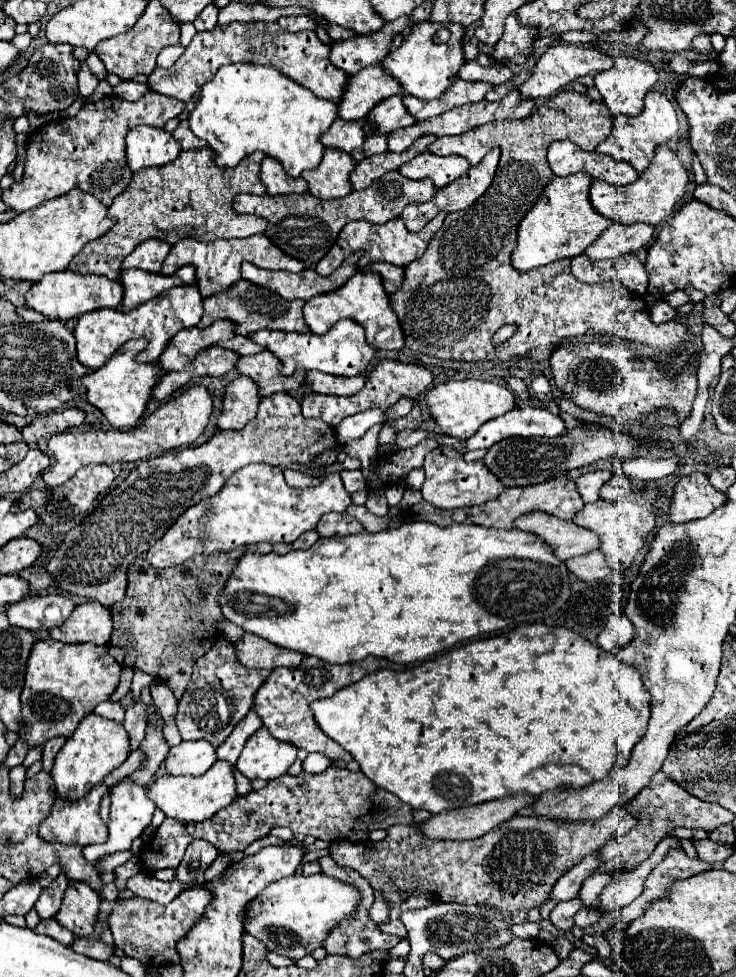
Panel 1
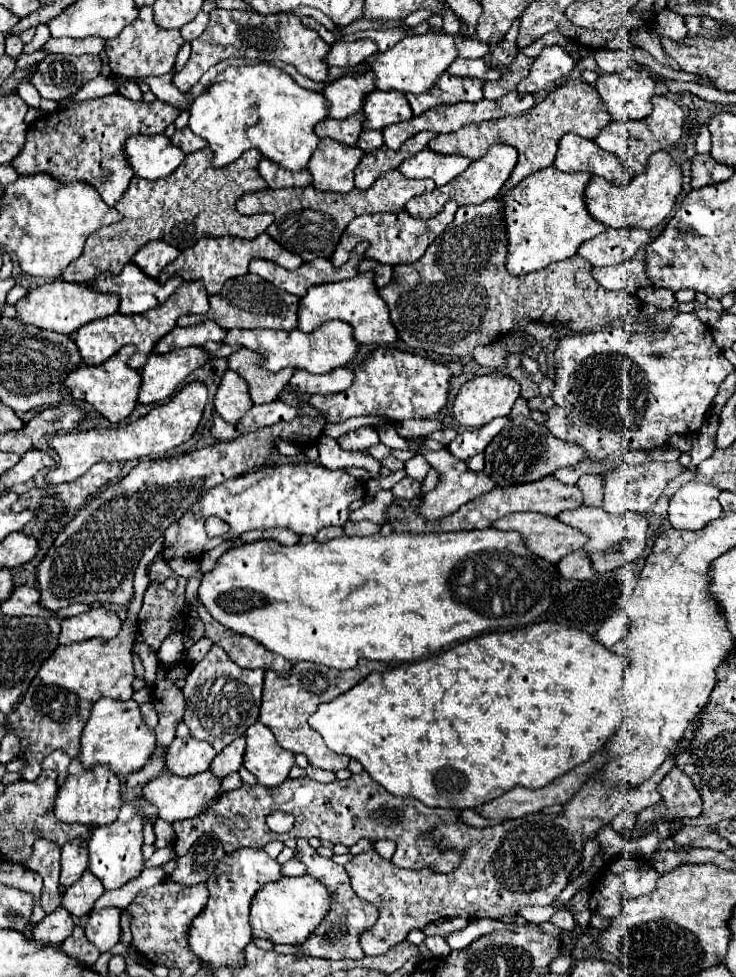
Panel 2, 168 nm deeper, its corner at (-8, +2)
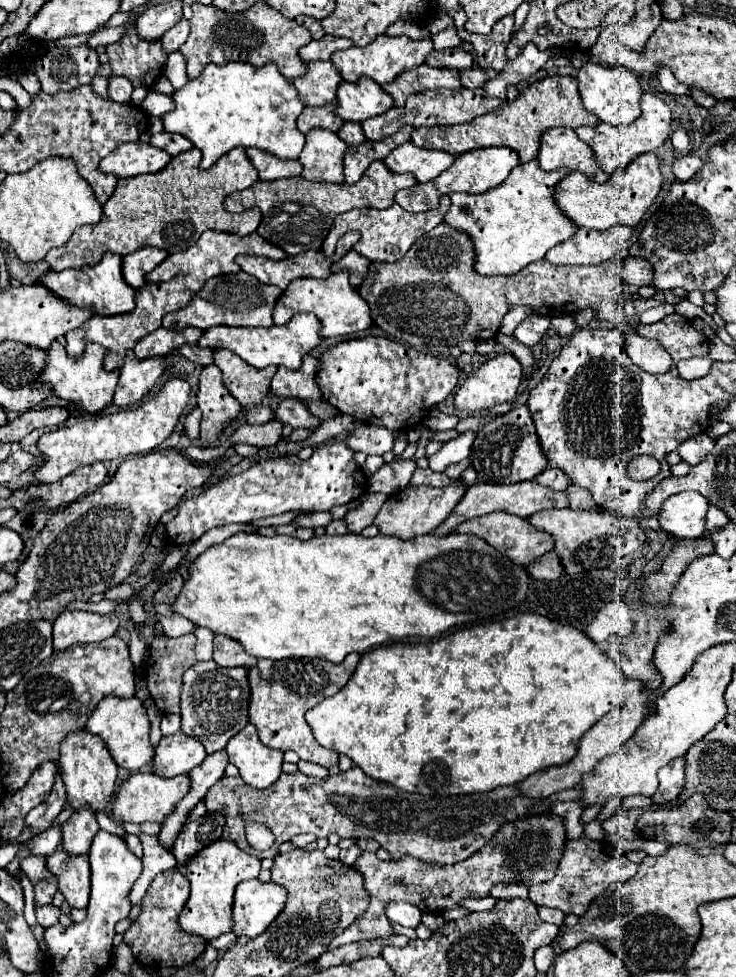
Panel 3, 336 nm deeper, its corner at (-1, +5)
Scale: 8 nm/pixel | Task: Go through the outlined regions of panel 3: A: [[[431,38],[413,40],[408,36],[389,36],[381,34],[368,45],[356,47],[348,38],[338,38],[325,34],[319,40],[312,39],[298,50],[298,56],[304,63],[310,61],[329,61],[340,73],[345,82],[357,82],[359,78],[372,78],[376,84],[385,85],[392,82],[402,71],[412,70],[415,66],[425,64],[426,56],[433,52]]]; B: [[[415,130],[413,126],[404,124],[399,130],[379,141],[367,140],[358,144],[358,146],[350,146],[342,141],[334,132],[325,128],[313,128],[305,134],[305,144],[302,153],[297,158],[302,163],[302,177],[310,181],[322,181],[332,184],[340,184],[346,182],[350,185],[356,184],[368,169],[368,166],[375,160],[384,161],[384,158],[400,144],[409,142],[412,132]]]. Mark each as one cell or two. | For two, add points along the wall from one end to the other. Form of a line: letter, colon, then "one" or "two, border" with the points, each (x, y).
A: two, border (353, 46), (338, 49), (329, 57), (329, 60)
B: two, border (348, 147), (343, 153), (342, 158), (342, 172), (345, 180)

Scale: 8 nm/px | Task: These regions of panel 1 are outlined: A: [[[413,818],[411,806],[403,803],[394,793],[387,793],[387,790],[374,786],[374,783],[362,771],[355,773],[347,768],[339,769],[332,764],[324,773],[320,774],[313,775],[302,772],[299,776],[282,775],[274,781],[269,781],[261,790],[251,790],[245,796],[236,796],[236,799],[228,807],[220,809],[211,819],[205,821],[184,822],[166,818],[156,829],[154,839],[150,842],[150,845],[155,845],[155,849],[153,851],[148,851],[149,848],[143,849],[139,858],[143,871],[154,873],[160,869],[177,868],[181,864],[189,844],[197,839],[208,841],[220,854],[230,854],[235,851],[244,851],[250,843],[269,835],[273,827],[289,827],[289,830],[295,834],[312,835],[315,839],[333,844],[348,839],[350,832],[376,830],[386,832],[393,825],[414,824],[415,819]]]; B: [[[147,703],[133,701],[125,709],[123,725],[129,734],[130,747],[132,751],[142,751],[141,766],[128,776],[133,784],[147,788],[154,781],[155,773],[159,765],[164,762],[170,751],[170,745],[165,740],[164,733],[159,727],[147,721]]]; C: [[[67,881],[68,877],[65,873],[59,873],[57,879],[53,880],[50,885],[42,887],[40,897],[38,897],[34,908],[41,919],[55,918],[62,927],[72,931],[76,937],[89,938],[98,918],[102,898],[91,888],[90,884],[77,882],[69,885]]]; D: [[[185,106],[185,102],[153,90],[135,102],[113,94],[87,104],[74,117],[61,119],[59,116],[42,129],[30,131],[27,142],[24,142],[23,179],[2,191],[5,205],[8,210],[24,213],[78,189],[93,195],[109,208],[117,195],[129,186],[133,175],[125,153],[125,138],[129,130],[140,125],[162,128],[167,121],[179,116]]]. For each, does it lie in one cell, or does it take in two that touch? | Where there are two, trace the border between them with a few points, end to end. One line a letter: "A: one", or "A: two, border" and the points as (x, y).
A: one
B: two, border (147, 723), (144, 736), (138, 749)
C: two, border (69, 885), (64, 891), (55, 917)
D: one

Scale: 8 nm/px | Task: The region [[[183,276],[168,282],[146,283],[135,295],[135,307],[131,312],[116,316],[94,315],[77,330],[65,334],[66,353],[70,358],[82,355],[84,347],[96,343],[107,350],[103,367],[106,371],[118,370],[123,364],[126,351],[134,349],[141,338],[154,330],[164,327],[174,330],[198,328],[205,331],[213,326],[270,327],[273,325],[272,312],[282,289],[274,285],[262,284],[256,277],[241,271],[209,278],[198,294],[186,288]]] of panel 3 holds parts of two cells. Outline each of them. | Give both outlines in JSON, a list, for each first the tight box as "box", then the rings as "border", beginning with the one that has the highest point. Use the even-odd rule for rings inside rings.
[{"box":[161,271,282,331],"border":[[[241,271],[209,278],[198,294],[194,294],[184,308],[166,314],[161,327],[182,330],[198,328],[205,331],[213,326],[270,327],[273,325],[272,312],[282,289],[274,285],[262,284],[256,277]]]},{"box":[65,276,193,371],"border":[[[177,276],[168,282],[146,283],[137,291],[134,297],[135,307],[131,312],[116,316],[92,316],[80,328],[65,334],[67,355],[76,359],[82,355],[85,346],[96,343],[107,350],[106,360],[103,363],[105,370],[117,371],[123,364],[126,351],[133,350],[141,338],[161,328],[162,318],[166,314],[188,305],[193,295],[184,282],[186,280],[183,276]]]}]

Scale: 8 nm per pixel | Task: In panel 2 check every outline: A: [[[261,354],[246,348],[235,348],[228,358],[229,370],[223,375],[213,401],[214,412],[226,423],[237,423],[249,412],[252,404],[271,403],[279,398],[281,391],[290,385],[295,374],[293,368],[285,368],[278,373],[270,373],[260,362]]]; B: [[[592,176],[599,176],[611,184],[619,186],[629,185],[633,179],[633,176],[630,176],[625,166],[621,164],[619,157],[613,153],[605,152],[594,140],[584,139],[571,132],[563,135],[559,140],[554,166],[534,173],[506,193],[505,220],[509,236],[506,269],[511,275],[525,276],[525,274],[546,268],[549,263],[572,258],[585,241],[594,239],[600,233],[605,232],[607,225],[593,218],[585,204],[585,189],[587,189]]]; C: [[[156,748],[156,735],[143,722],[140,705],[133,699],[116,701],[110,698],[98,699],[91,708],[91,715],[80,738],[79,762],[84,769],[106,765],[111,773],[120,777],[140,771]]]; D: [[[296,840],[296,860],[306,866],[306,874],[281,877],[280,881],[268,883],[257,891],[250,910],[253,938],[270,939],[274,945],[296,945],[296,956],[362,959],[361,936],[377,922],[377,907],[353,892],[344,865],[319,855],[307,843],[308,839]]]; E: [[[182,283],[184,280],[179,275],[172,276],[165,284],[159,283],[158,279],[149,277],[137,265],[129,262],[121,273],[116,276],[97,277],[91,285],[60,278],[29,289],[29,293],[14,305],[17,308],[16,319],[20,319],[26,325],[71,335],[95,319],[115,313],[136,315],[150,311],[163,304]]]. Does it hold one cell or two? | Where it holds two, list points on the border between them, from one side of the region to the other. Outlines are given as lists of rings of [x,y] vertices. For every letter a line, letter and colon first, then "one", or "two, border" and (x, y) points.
A: two, border (229, 370), (235, 371), (248, 385), (249, 399), (252, 403)
B: two, border (554, 166), (564, 171), (585, 171), (591, 176)
C: one
D: two, border (306, 874), (320, 880), (330, 890), (332, 903), (328, 914), (308, 939), (297, 945)
E: two, border (91, 284), (98, 291), (114, 292), (117, 295), (118, 312)

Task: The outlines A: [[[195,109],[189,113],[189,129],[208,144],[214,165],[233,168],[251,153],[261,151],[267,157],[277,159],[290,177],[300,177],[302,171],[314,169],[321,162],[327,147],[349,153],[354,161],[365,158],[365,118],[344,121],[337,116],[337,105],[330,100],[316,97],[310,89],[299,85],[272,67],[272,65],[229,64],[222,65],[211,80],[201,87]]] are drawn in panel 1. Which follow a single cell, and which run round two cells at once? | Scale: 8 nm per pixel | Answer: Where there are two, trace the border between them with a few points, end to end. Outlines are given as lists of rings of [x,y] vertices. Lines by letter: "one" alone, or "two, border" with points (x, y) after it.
A: two, border (338, 118), (318, 137), (320, 143), (325, 148)

